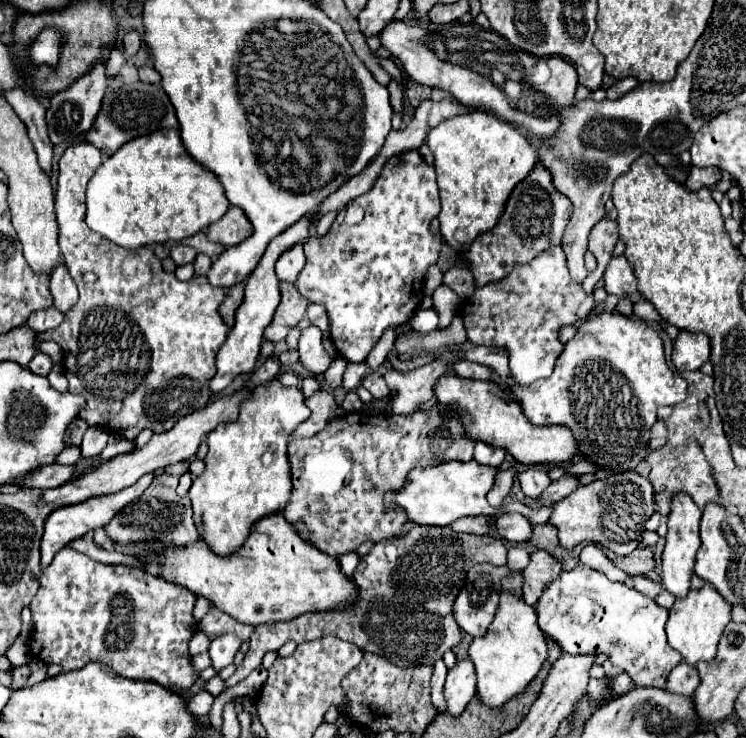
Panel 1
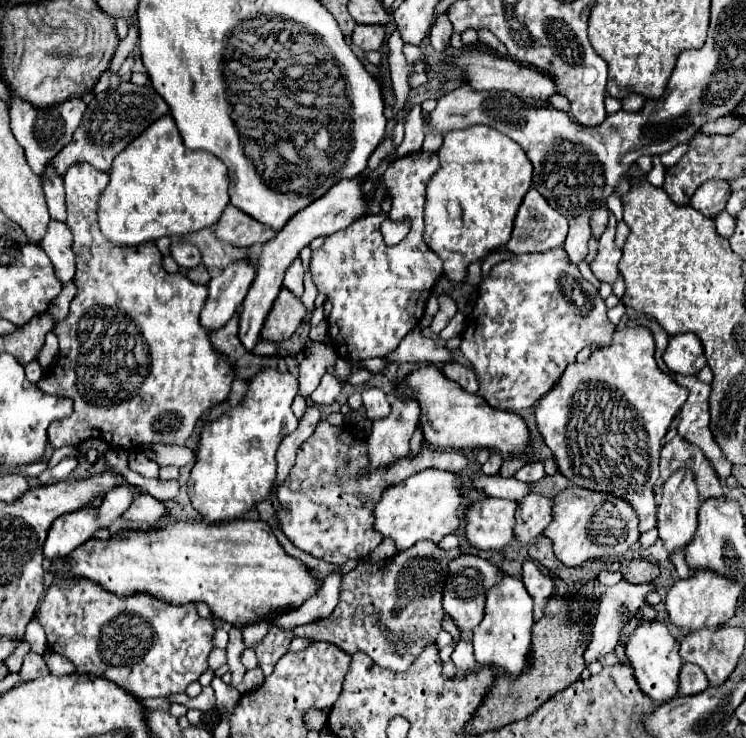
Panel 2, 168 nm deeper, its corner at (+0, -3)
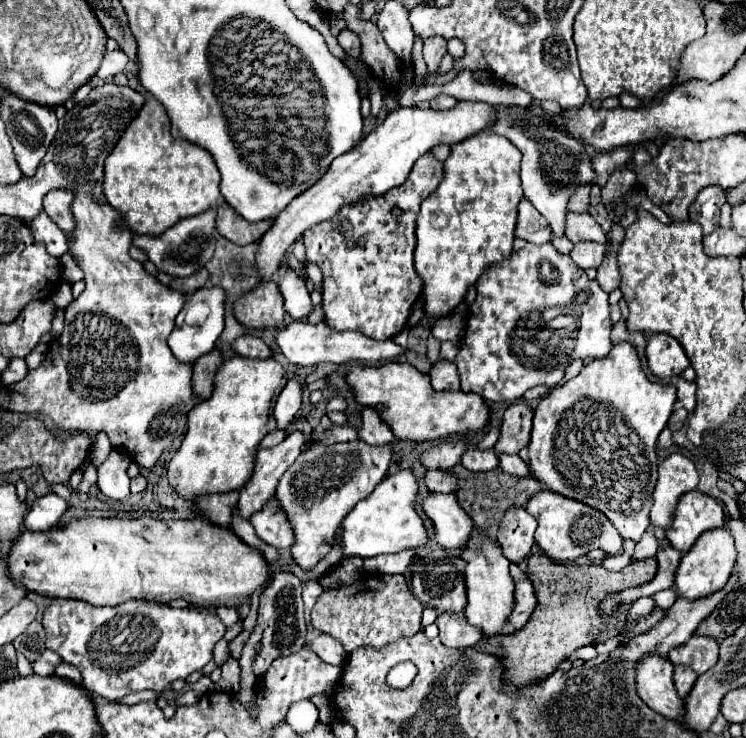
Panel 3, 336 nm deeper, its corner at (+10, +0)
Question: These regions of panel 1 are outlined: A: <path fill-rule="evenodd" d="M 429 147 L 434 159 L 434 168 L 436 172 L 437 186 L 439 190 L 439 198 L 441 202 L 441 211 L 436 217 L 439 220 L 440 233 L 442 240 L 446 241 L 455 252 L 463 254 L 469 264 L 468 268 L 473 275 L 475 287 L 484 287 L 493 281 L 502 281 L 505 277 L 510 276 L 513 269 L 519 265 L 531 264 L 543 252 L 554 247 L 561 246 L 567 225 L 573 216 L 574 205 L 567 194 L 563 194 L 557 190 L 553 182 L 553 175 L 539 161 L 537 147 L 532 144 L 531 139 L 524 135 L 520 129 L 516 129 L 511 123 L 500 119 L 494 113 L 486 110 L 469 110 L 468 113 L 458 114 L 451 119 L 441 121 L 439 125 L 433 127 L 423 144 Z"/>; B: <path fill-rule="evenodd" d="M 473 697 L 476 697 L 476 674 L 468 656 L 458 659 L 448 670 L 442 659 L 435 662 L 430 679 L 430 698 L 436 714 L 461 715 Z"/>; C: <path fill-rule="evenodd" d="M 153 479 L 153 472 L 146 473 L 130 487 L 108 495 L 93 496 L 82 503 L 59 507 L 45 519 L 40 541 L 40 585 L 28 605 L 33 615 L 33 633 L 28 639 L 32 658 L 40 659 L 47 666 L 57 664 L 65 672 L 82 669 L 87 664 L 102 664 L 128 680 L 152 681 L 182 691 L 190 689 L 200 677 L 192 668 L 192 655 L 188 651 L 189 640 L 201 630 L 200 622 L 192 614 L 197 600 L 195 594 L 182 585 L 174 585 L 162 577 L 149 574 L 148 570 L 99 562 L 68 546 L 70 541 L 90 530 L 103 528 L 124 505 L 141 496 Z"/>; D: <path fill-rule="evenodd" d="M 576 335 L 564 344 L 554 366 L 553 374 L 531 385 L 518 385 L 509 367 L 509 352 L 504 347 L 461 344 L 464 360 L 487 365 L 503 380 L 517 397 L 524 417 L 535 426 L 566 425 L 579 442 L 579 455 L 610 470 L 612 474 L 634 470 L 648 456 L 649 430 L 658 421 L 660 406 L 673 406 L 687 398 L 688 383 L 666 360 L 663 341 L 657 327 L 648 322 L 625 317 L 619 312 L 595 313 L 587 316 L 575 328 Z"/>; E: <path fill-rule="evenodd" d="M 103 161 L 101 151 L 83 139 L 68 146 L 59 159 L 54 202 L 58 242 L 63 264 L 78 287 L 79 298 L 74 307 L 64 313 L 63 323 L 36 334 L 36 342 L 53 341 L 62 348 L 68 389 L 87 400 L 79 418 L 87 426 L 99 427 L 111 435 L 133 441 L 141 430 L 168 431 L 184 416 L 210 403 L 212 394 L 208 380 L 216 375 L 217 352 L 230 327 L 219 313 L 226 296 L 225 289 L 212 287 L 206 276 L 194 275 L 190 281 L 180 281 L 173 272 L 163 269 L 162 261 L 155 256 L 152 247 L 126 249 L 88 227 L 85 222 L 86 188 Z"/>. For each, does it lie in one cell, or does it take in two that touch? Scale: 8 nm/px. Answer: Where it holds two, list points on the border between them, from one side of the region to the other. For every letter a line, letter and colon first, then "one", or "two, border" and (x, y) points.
A: two, border (539, 161), (510, 191), (495, 223), (490, 228), (481, 232), (466, 250), (461, 253)
B: two, border (448, 670), (442, 689), (446, 711)
C: two, border (67, 546), (63, 546), (42, 569)
D: one
E: one

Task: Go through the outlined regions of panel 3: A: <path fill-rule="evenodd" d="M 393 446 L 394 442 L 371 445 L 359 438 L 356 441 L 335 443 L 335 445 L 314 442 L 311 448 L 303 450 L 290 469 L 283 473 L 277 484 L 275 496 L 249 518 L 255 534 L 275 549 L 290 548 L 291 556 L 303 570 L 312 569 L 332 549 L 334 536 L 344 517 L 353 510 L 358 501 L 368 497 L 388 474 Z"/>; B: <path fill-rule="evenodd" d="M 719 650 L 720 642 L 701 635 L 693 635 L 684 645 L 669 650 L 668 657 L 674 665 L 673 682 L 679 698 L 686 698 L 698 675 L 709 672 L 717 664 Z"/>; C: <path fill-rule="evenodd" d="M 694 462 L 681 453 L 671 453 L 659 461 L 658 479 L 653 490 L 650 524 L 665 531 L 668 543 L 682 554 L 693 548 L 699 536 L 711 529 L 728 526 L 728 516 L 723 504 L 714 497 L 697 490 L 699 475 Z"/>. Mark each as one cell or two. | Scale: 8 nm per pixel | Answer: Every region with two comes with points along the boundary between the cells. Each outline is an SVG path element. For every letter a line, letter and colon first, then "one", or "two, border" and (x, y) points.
A: two, border (275, 496), (278, 507), (288, 517), (289, 524), (293, 529), (293, 541), (290, 548)
B: two, border (674, 665), (680, 663), (687, 665), (698, 674)
C: two, border (696, 490), (688, 490), (677, 501), (672, 522), (663, 529)

